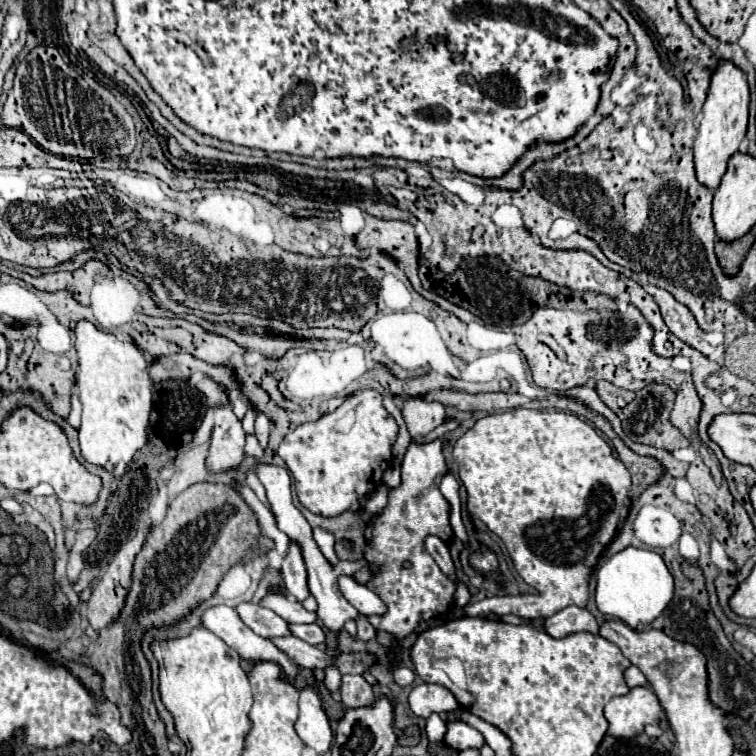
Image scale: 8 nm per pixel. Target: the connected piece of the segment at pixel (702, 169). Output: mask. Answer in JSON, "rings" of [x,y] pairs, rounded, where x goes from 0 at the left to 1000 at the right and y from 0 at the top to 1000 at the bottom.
{"rings":[[[952,81],[947,97],[942,99],[939,120],[929,144],[923,181],[918,187],[918,224],[926,245],[937,250],[947,250],[952,245],[952,237],[963,224],[963,210],[968,208],[968,202],[976,202],[979,189],[984,184],[989,163],[989,136],[992,123],[987,99],[971,83]]]}

